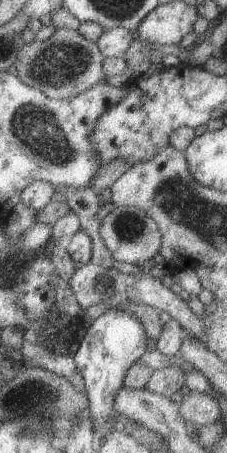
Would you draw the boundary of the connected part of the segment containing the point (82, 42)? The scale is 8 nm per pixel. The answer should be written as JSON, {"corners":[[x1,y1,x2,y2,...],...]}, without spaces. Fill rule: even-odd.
{"corners":[[56,29,46,41,25,44,18,53,17,77,29,87,42,91,48,98,68,99,92,89,106,79,104,55,97,43,87,41,74,29]]}

